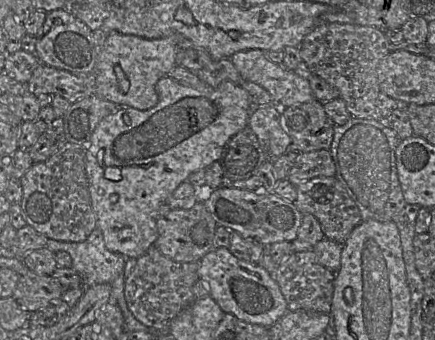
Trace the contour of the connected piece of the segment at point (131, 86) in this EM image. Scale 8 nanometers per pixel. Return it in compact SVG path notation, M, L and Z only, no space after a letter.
M109 32L95 62L94 95L119 106L129 106L138 110L154 107L159 101L156 91L157 82L168 76L176 66L175 57L178 48L175 38L175 35L170 35L147 39L136 35Z

